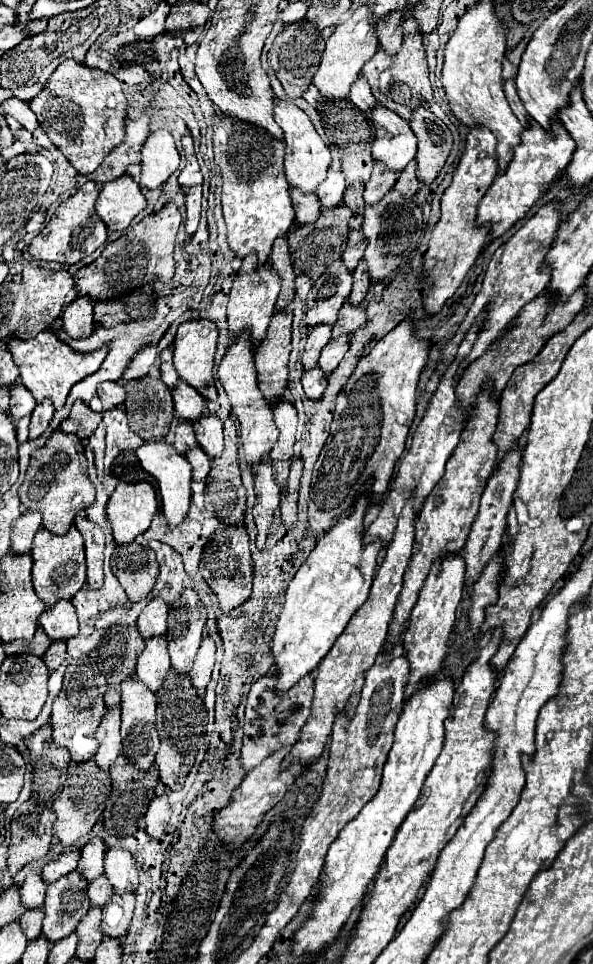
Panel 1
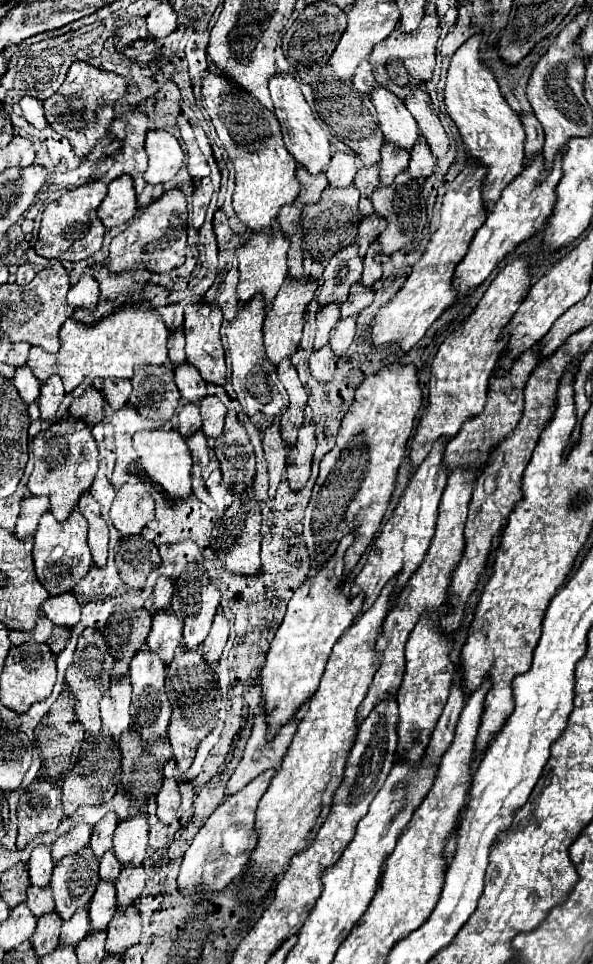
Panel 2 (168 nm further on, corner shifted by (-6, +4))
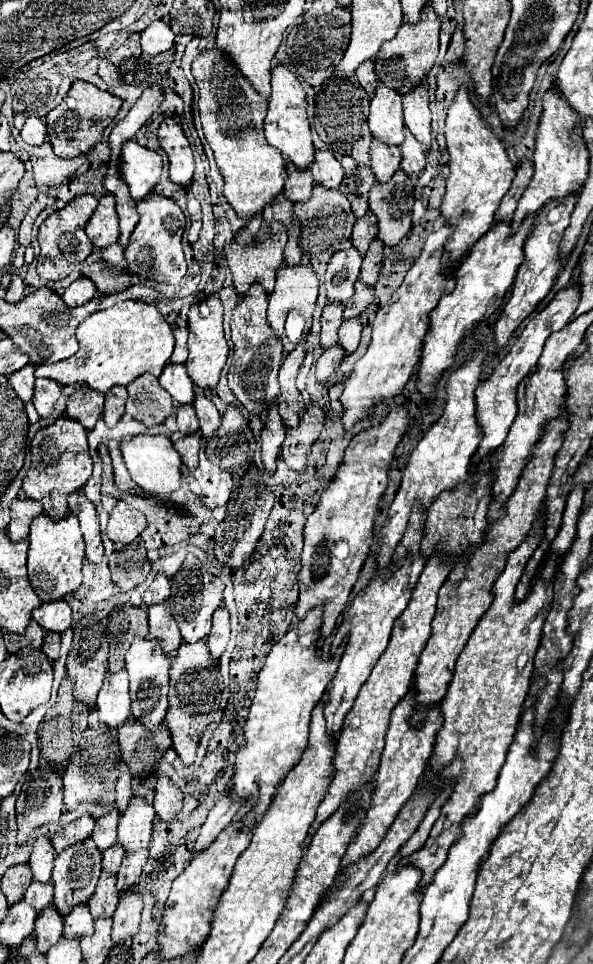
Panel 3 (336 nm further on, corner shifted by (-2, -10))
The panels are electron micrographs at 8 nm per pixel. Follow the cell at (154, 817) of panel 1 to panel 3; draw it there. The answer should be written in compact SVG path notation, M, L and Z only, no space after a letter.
M159 776L157 786L155 786L155 802L153 802L153 808L155 808L157 816L163 822L173 820L177 816L177 812L181 810L181 802L183 802L181 788L175 786L171 782L171 778Z

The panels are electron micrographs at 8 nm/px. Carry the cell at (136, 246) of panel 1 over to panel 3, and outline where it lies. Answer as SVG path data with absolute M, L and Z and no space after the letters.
M151 192L151 196L145 200L139 200L137 210L141 220L133 230L129 246L125 250L127 272L161 284L179 284L187 272L187 262L181 248L181 236L185 230L183 210L171 198L159 196L155 192Z

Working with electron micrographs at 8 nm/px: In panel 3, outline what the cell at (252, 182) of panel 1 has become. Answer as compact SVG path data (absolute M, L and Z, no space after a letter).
M209 48L195 56L191 72L199 84L199 114L205 138L213 150L217 168L225 180L223 196L241 218L263 212L263 206L283 192L287 180L285 160L277 148L269 146L263 136L267 100L241 76L233 60L225 58L221 48Z

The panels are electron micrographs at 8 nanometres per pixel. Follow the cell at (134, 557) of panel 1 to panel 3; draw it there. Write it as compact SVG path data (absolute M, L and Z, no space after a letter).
M131 542L109 556L109 570L113 582L121 590L131 590L145 582L151 570L151 560L147 558L147 550L141 544Z

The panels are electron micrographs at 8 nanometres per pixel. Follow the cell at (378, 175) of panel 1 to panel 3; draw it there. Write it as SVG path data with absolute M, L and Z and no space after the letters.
M373 138L371 142L371 170L375 172L379 182L387 182L393 172L401 164L401 150L393 148L389 144L381 144Z

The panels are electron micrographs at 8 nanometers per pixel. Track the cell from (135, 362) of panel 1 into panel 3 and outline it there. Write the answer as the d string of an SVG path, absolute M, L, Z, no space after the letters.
M143 300L117 302L107 310L91 314L77 328L77 340L77 354L57 364L41 364L35 370L35 378L53 378L63 386L87 384L95 390L109 392L117 384L127 386L145 372L159 376L169 362L175 346L171 326L165 322L163 314L155 304L147 304Z

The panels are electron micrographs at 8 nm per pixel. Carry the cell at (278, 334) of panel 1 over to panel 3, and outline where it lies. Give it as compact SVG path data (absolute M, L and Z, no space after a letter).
M281 266L277 270L277 282L269 296L267 318L271 328L283 340L287 352L291 352L297 344L291 344L285 336L285 322L291 310L299 310L305 320L305 330L311 328L311 312L315 308L319 290L319 276L311 266Z

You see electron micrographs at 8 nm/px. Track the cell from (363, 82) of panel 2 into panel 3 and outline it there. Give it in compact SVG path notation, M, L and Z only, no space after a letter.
M365 60L365 62L356 69L355 74L359 84L361 84L369 94L373 94L375 88L377 88L377 76L375 76L375 72L373 72L373 62L371 62L371 60Z

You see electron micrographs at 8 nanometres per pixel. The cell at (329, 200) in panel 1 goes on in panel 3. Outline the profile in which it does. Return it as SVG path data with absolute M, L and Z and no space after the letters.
M315 150L315 160L309 166L313 178L317 184L321 184L323 188L339 188L339 184L343 182L343 168L341 162L329 152L329 150Z

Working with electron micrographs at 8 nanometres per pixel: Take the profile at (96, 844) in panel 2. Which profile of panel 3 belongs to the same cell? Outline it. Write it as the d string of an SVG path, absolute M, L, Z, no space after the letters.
M111 808L111 812L103 814L101 818L97 818L95 822L95 830L93 830L93 840L95 844L99 846L101 852L105 852L113 842L115 842L115 836L117 836L117 822L119 822L119 810L117 808Z

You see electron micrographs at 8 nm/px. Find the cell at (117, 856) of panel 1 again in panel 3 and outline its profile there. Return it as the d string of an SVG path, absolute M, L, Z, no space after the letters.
M133 796L129 800L127 810L121 814L119 834L117 834L119 842L127 852L137 852L149 846L153 820L155 820L153 806L145 798Z

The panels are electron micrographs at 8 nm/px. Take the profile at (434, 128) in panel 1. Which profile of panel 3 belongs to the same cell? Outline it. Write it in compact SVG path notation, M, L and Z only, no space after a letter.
M421 84L413 88L403 98L403 110L405 110L405 126L411 130L411 134L429 146L431 142L431 110L429 110L429 92Z

